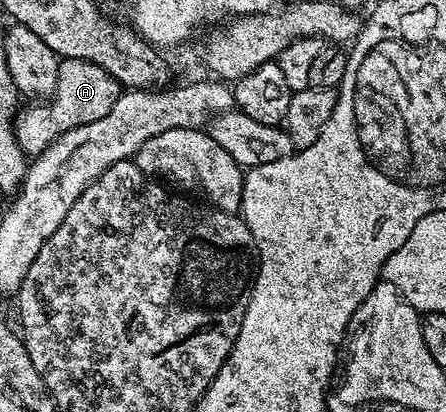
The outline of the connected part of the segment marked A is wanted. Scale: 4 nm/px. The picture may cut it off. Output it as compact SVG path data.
M61 59L56 94L48 101L37 101L19 115L19 138L26 156L42 155L60 135L84 123L107 117L111 105L123 93L122 84L113 72L91 59Z

